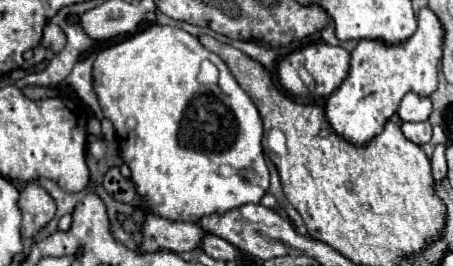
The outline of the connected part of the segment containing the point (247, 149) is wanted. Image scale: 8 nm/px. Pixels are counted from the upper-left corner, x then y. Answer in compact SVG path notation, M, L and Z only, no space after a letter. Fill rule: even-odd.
M152 24L152 26L132 34L126 40L98 52L94 66L92 66L92 88L94 88L94 94L98 98L104 118L108 118L114 124L116 140L120 146L120 158L128 164L128 168L132 172L130 178L136 184L136 192L140 192L140 196L144 196L144 204L148 204L148 214L170 220L170 222L196 222L196 220L200 220L200 216L210 216L212 212L228 212L232 208L240 208L240 204L258 204L260 198L266 194L268 166L264 162L264 148L262 148L264 126L262 126L260 112L258 112L256 104L252 102L252 98L238 86L238 82L230 74L228 66L224 64L224 60L220 56L216 56L214 52L206 50L198 42L196 36L184 32L176 26L168 26L168 24ZM204 58L208 58L212 64L216 64L216 68L220 72L220 78L216 84L200 84L198 82L198 70L200 70L200 62Z

